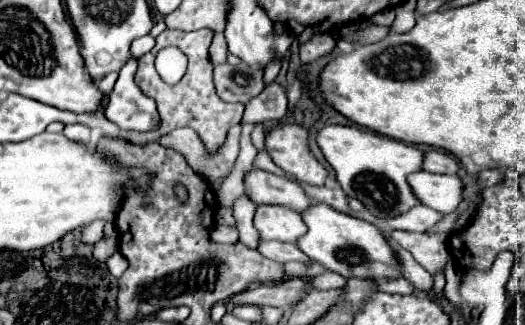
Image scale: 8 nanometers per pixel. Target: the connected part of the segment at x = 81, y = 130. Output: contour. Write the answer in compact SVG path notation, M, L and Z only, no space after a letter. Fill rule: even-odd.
M74 123L74 125L66 125L66 127L64 127L64 135L66 135L68 139L88 143L88 139L90 139L90 129L88 129L86 125L78 125L78 123Z

